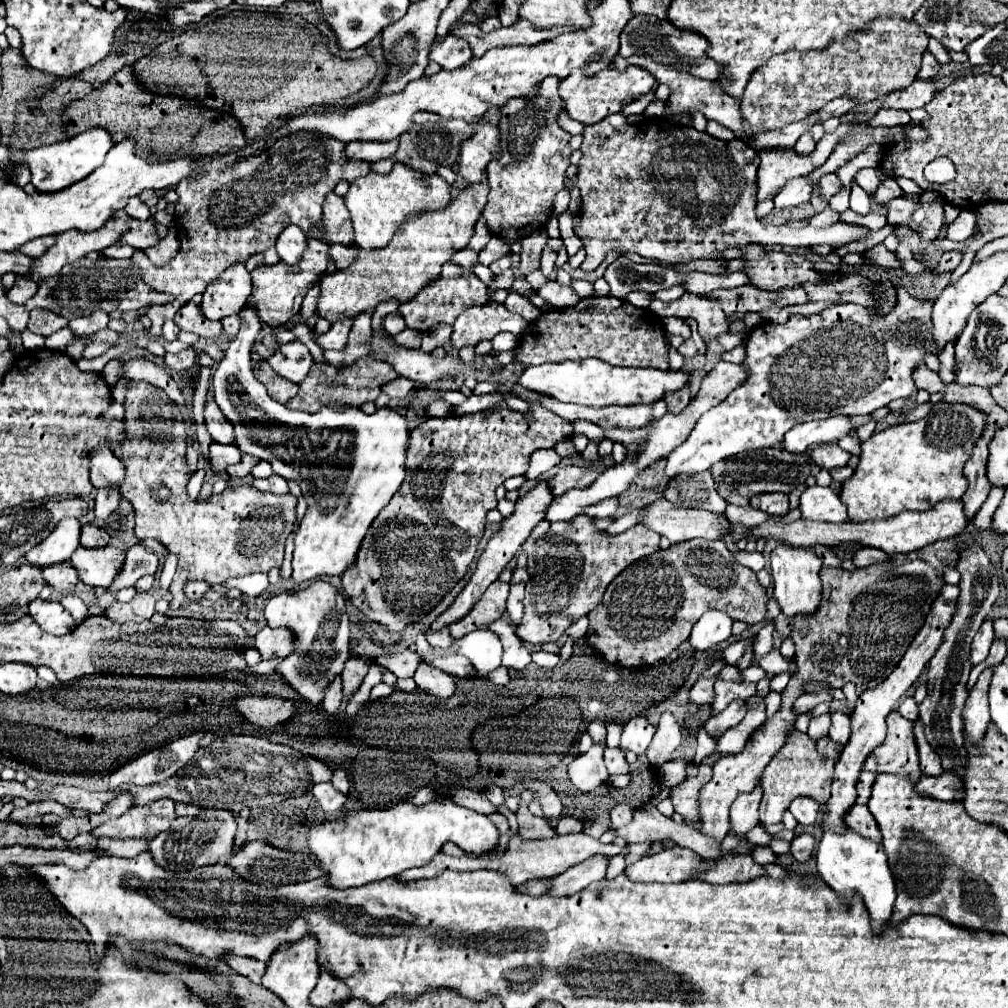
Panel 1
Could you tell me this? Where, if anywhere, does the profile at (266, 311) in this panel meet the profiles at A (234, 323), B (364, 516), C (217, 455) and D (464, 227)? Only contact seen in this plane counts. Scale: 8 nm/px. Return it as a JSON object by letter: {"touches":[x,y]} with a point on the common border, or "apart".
{"A":"apart","B":{"touches":[257,313]},"C":"apart","D":{"touches":[325,274]}}

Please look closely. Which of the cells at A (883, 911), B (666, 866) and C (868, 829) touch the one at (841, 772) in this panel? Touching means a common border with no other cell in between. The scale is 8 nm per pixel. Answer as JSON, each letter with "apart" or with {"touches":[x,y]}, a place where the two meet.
{"A":{"touches":[835,831]},"B":"apart","C":{"touches":[845,814]}}

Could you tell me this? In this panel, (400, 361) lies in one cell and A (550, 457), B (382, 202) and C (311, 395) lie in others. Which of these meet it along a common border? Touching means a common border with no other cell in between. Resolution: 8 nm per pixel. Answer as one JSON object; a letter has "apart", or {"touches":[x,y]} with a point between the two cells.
{"A":"apart","B":"apart","C":{"touches":[393,368]}}

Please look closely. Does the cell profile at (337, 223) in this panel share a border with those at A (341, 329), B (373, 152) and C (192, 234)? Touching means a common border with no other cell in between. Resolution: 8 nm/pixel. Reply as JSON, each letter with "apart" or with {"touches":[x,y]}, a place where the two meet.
{"A":"apart","B":"apart","C":{"touches":[322,210]}}

